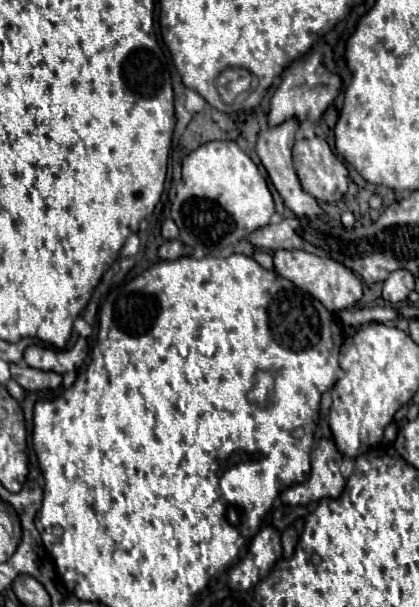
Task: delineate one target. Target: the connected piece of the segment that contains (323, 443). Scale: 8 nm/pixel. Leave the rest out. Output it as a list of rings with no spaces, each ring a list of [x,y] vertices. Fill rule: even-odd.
[[[329,438],[319,440],[317,448],[311,452],[311,476],[307,482],[289,486],[281,494],[283,504],[311,504],[321,498],[337,498],[345,486],[345,478],[339,472],[339,456],[335,442]]]

